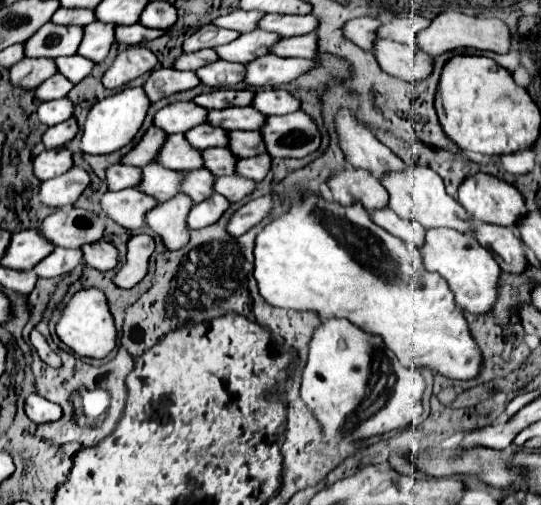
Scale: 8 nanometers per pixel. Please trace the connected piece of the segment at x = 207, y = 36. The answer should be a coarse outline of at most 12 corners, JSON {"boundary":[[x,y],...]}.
{"boundary":[[201,27],[183,43],[183,51],[201,51],[235,41],[239,31]]}

